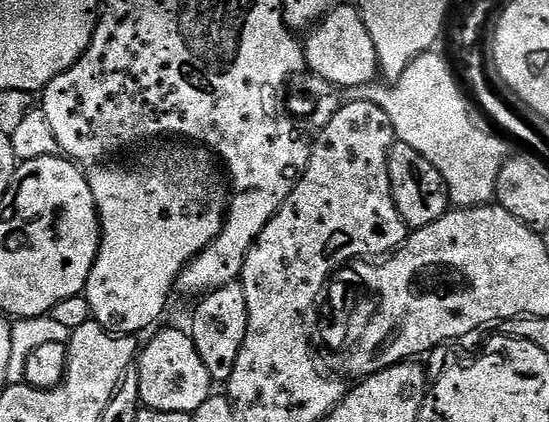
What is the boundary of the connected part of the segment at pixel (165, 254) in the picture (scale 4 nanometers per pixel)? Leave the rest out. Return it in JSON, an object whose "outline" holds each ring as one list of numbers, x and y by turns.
{"outline":[[200,145,181,146,185,147,165,147,150,163,130,171,105,167,109,165,88,168,89,188,97,206,97,221,101,224,101,244,83,296,90,306,92,322,114,335,136,336,137,331,147,330,164,313,181,270,215,241,225,224,227,179,218,160,212,151]]}

